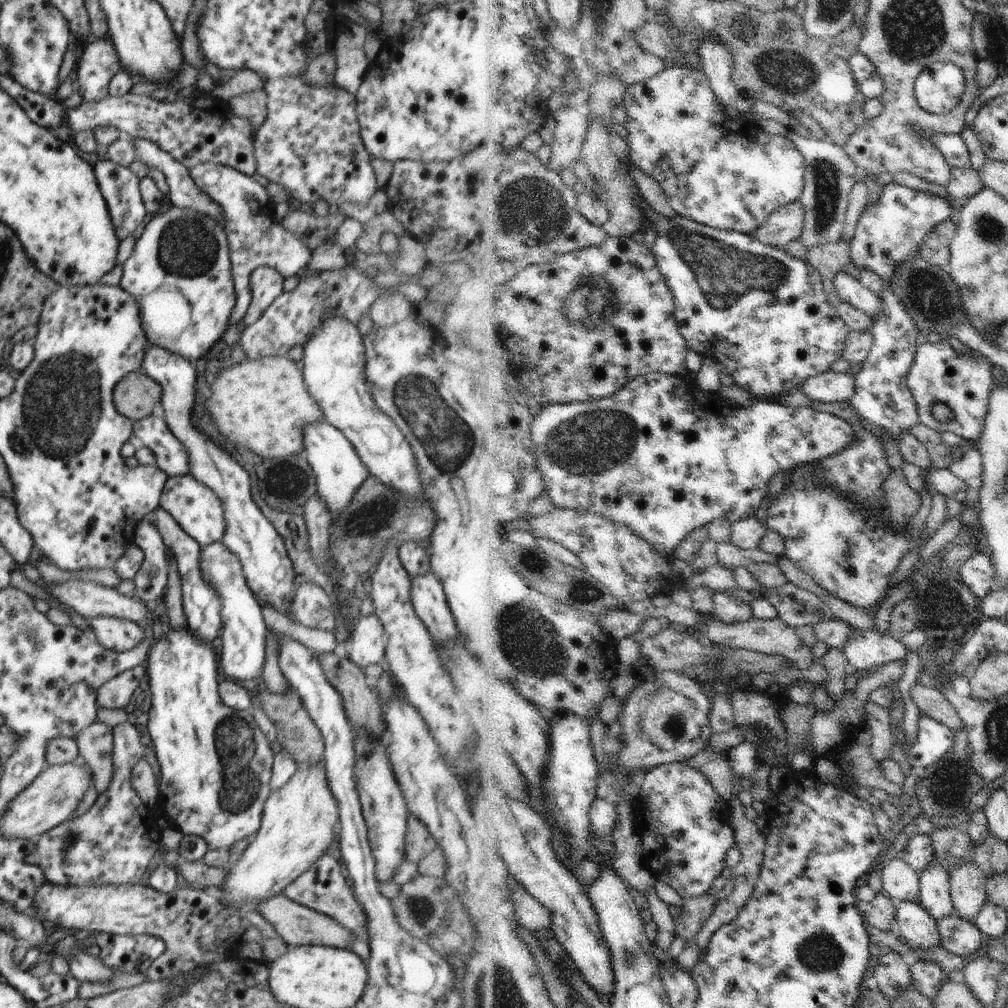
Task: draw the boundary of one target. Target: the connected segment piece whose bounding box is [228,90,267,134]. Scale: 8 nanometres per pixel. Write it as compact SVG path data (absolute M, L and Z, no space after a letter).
M263 90L234 96L228 102L232 113L245 117L253 127L253 134L264 123L267 116L267 95Z

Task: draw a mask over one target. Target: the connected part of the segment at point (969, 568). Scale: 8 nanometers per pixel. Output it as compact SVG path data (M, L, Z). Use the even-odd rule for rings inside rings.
M976 551L961 565L958 572L968 589L980 599L992 591L995 567L989 556Z

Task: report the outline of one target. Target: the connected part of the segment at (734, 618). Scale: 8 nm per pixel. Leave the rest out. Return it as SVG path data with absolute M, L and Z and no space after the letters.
M717 592L714 619L728 625L750 623L754 619L754 610L748 602L734 598L728 592Z

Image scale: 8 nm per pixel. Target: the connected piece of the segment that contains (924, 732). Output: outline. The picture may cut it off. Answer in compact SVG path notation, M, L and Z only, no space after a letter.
M923 711L919 729L918 742L908 753L908 761L912 766L928 768L939 763L955 747L955 734L952 730Z

